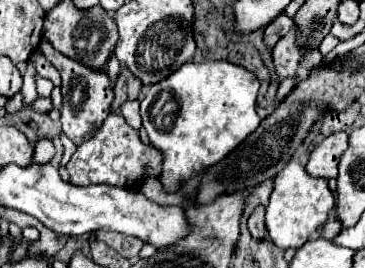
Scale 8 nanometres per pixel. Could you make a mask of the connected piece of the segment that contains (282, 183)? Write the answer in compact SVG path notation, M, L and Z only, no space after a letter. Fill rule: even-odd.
M322 120L313 125L309 135L306 137L303 145L295 151L291 161L285 165L285 169L275 177L275 187L271 191L271 199L267 205L267 215L265 215L265 225L271 241L279 249L299 249L303 243L309 241L309 237L317 231L327 221L327 213L335 205L335 197L327 185L327 179L321 177L311 177L305 173L305 167L299 162L300 152L309 148L314 138L319 134Z

